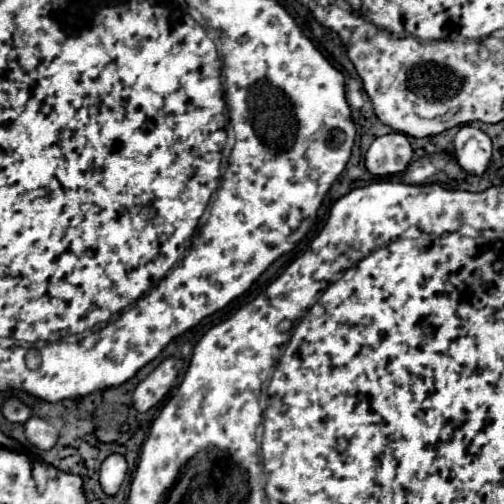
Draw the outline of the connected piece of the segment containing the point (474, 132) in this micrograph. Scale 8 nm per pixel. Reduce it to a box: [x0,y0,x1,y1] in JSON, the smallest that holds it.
[455,126,491,174]

